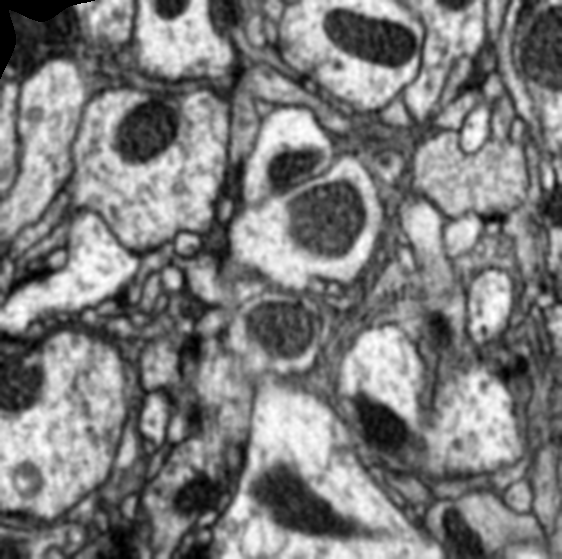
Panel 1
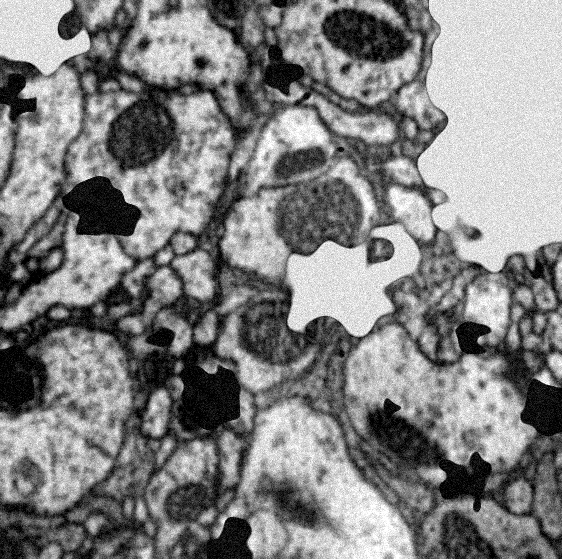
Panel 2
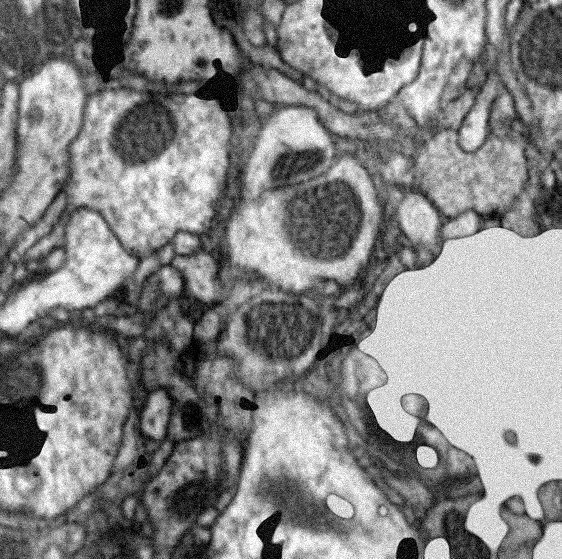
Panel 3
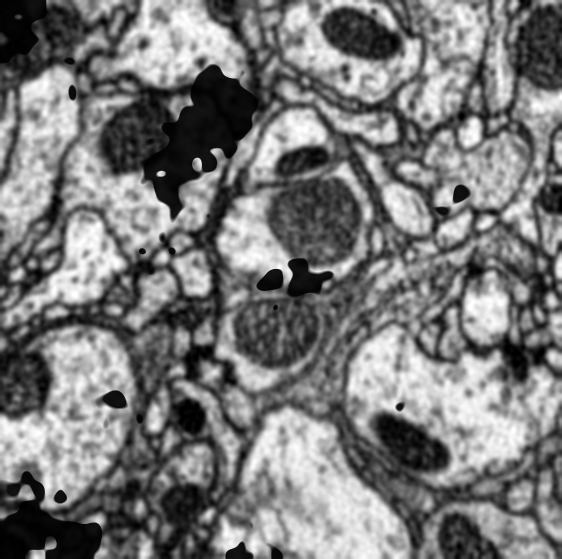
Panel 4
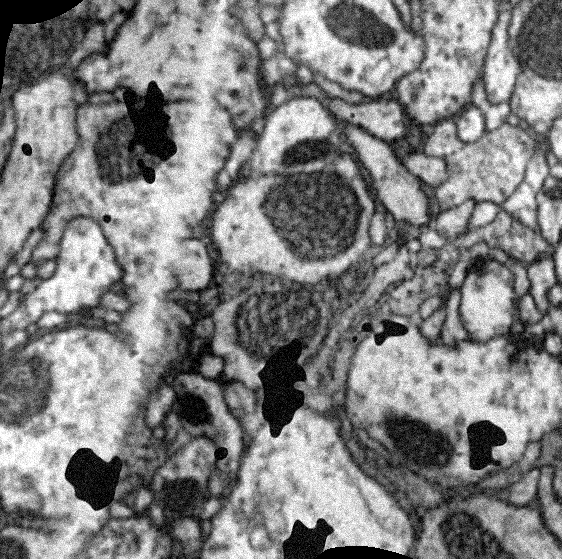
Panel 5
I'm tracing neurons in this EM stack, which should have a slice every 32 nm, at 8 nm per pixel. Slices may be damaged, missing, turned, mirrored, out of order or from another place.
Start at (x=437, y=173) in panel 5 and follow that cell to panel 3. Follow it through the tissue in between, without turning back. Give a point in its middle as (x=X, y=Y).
(x=397, y=171)

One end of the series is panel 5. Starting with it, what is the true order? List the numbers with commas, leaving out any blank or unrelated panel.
5, 4, 2, 3, 1

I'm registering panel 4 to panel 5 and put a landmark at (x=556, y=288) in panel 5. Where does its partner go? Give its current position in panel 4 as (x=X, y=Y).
(x=554, y=295)

